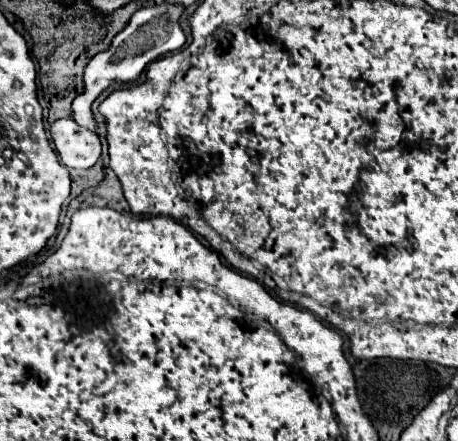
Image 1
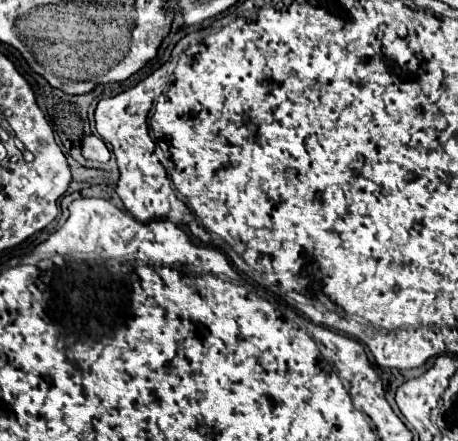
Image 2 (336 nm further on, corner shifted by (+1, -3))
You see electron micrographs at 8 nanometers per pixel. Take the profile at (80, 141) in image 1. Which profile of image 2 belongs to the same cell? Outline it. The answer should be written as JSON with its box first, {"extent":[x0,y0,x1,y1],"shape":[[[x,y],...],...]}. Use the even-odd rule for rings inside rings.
{"extent":[80,136,110,162],"shape":[[[86,136],[82,140],[80,150],[86,160],[92,160],[92,162],[108,162],[110,160],[110,150],[104,144],[104,140],[100,140],[98,136]]]}

